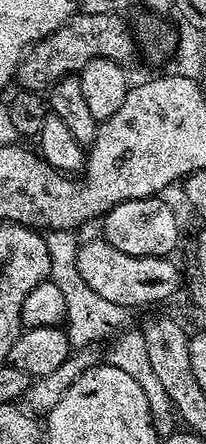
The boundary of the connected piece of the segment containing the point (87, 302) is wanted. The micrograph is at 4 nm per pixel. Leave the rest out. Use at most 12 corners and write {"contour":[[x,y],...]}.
{"contour":[[70,230],[44,234],[73,347],[100,344],[126,314],[76,267]]}

